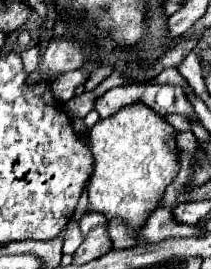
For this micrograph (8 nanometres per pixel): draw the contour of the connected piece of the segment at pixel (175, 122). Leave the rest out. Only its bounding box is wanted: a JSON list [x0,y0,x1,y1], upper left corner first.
[164,115,190,131]

